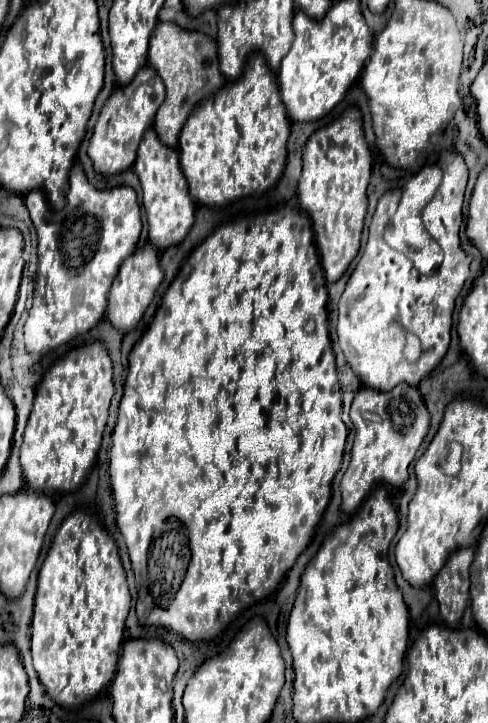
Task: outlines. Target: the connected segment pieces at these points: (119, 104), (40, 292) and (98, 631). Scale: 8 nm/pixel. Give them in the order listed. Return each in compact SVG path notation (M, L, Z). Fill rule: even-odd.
M142 68L136 72L134 80L128 86L116 86L106 104L100 110L100 116L94 126L94 134L90 138L88 156L94 162L96 172L100 174L116 174L130 168L136 160L136 148L140 144L146 128L152 126L154 114L164 100L164 82L152 68Z
M74 164L70 170L70 192L66 196L66 206L62 210L52 210L42 190L32 190L24 198L30 218L34 222L38 234L38 276L36 276L36 296L30 308L30 316L24 324L24 340L28 350L34 356L42 356L62 344L66 344L76 334L84 334L94 328L106 312L108 292L112 280L118 272L118 266L126 256L130 256L136 248L136 242L142 232L140 206L134 188L130 186L114 186L108 190L94 188L82 164Z
M72 512L42 562L32 618L34 670L56 704L80 706L112 680L128 610L130 592L114 538L94 514Z

